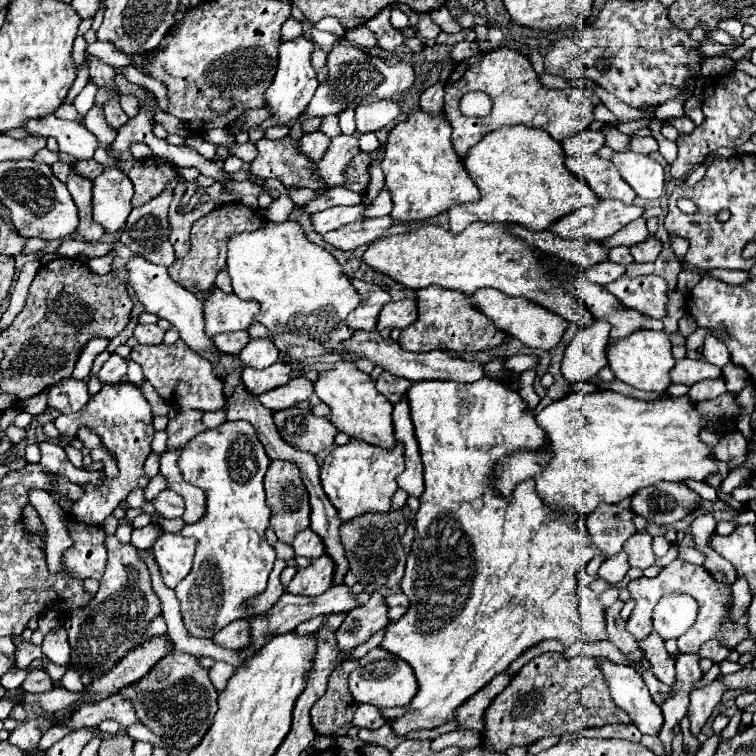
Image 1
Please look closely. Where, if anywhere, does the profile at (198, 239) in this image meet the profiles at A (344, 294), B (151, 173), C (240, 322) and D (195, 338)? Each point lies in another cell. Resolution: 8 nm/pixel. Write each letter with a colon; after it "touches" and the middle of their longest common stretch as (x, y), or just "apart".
A: touches (236, 234)
B: apart
C: touches (207, 294)
D: touches (182, 285)

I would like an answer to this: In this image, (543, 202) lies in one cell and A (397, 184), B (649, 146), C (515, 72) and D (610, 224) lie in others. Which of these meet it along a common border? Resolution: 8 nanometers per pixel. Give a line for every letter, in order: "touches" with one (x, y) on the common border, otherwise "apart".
A: touches (474, 183)
B: apart
C: touches (514, 125)
D: touches (574, 211)

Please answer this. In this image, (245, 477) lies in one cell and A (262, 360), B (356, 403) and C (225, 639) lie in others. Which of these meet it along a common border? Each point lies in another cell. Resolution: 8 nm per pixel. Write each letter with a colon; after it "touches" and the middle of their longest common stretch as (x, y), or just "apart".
A: apart
B: apart
C: touches (229, 623)

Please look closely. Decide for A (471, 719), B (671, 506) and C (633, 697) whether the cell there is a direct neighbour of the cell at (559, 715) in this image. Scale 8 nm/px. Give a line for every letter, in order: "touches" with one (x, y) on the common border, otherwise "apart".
A: touches (491, 703)
B: apart
C: touches (611, 695)

